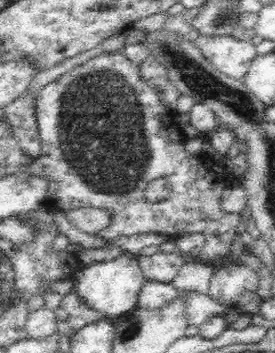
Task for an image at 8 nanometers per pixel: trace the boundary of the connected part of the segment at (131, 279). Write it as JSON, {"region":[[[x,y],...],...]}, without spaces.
{"region":[[[123,251],[114,258],[92,262],[88,266],[82,265],[70,275],[70,279],[73,282],[74,292],[86,305],[101,310],[101,312],[107,312],[111,315],[111,320],[116,321],[135,306],[138,292],[146,277],[137,259],[137,254]]]}

